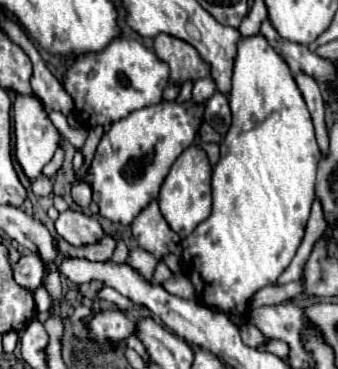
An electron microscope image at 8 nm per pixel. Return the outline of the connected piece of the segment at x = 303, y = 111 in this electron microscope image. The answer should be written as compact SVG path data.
M242 35L238 41L228 99L234 119L220 145L220 161L212 173L212 213L182 241L182 261L202 303L224 313L236 313L244 317L248 315L248 299L258 289L276 283L278 275L290 265L304 237L306 221L314 201L316 169L322 155L314 137L312 117L294 81L294 75L284 57L272 49L264 35Z

